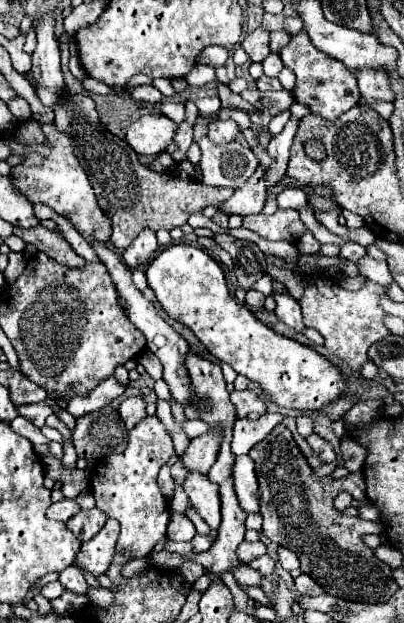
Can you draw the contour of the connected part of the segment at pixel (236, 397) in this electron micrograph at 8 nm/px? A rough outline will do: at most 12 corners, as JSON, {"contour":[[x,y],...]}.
{"contour":[[233,391],[231,401],[239,418],[251,411],[265,413],[265,403],[249,391]]}

